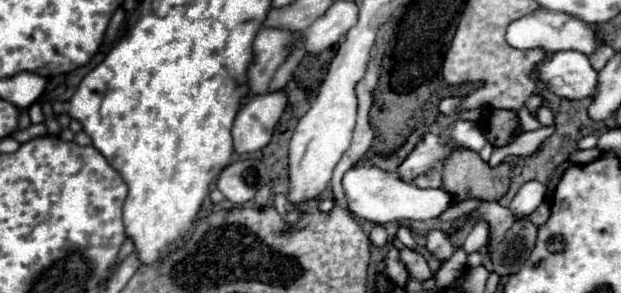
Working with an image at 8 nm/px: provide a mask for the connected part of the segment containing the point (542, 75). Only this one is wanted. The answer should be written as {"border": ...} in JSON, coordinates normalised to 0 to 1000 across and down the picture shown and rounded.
{"border":[[[924,171],[889,177],[857,239],[857,266],[876,280],[895,328],[918,341],[957,328],[960,259],[947,191]]]}

